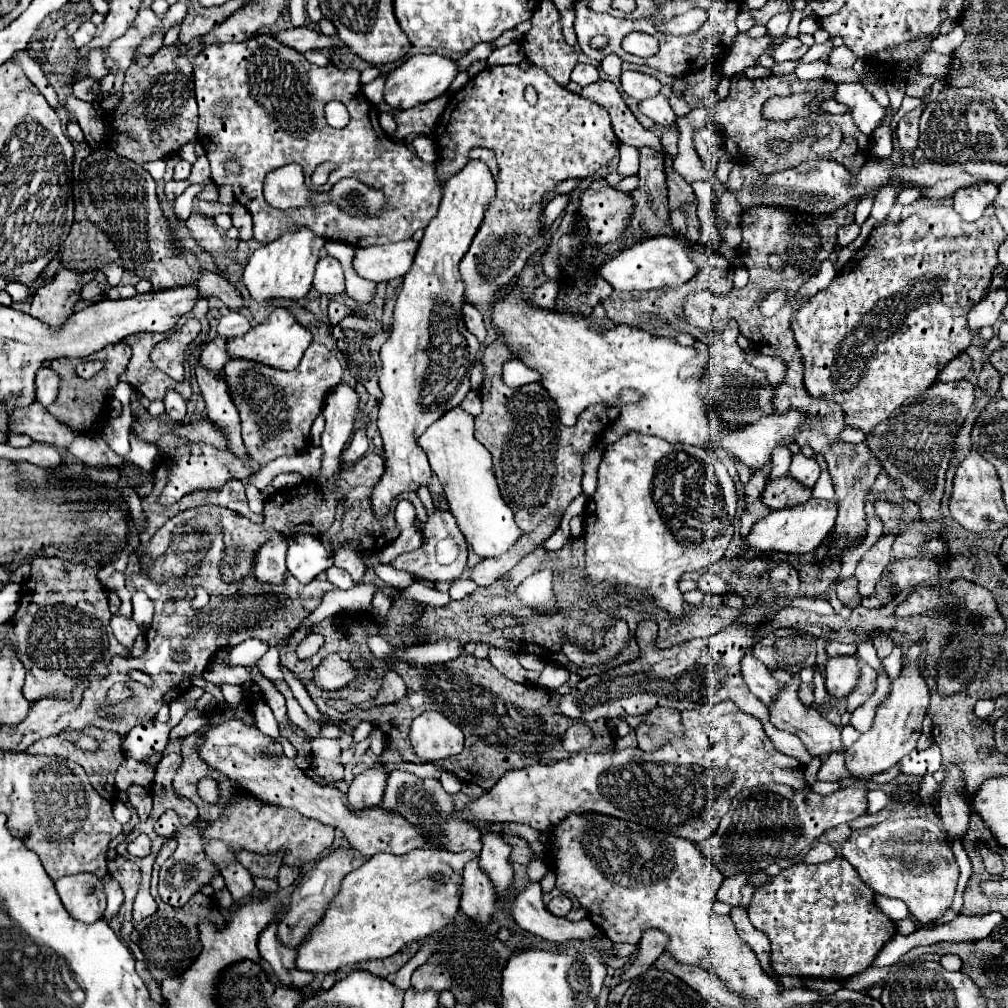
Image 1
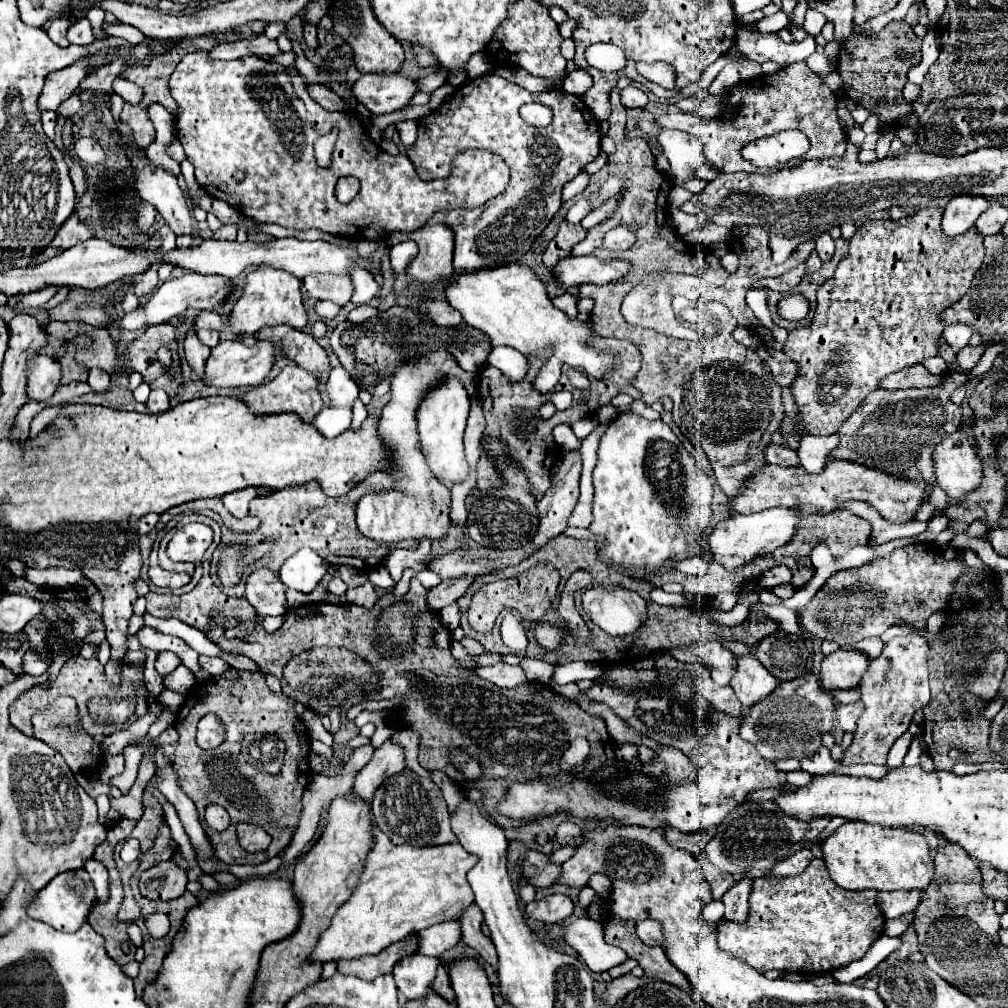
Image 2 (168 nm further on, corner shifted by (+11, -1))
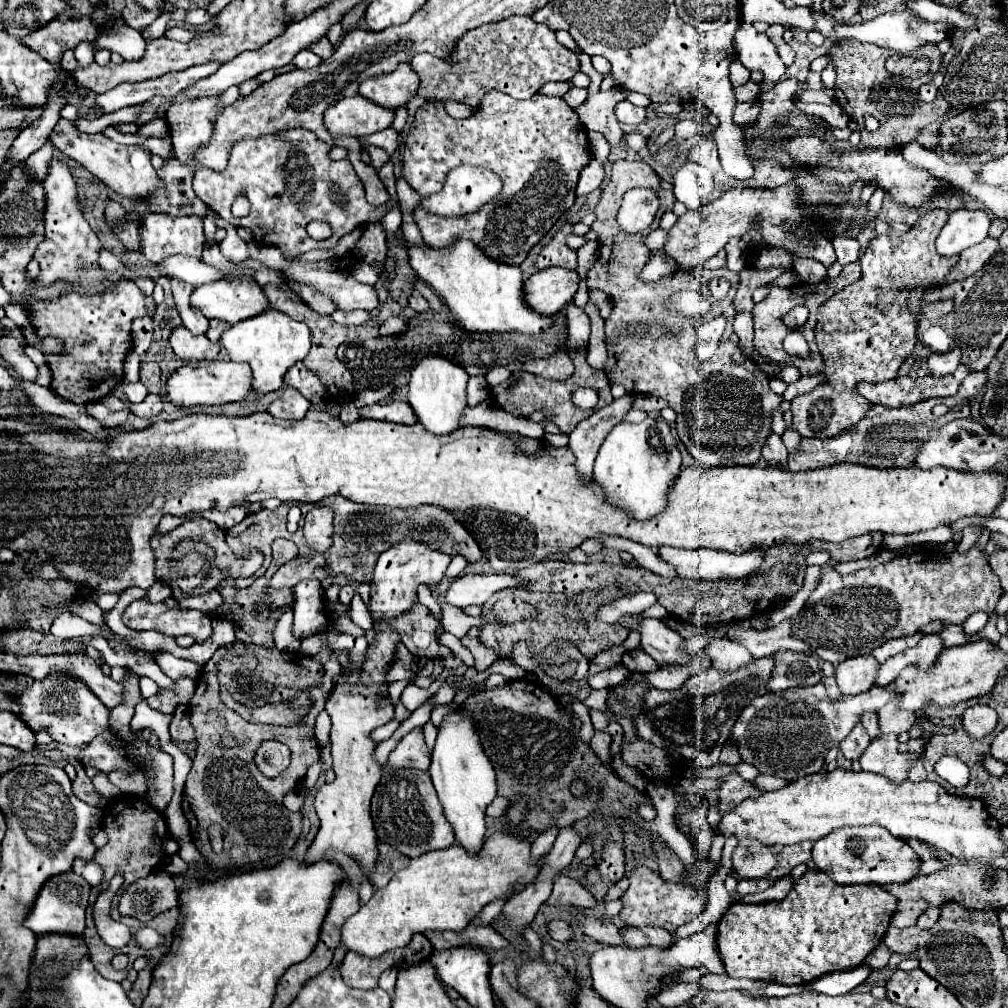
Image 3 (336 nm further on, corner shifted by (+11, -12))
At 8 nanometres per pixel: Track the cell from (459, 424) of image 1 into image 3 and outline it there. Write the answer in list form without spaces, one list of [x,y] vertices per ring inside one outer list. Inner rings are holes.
[[[426,357],[420,361],[408,383],[408,403],[414,409],[418,423],[434,435],[448,435],[460,429],[460,419],[466,409],[466,381],[468,373],[442,357]]]

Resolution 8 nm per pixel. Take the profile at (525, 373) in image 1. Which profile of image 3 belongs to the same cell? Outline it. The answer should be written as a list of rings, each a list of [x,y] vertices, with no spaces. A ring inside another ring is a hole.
[[[502,365],[502,367],[496,367],[496,369],[490,369],[490,371],[486,373],[486,381],[488,381],[490,387],[504,383],[508,377],[510,377],[510,369],[504,367],[504,365]]]

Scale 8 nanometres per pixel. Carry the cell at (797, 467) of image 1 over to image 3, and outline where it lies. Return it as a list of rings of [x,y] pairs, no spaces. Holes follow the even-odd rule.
[[[772,433],[768,439],[770,439],[770,441],[762,447],[762,459],[764,459],[768,465],[780,467],[782,463],[788,461],[788,449],[784,447],[784,443],[782,443],[782,439],[780,439],[778,435]]]

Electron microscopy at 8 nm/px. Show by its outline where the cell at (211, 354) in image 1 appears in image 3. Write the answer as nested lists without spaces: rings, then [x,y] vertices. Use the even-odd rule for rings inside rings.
[[[212,319],[210,321],[210,329],[208,329],[208,333],[206,333],[206,337],[212,341],[212,343],[218,343],[220,341],[220,337],[222,337],[222,333],[228,329],[230,325],[228,323],[224,323],[224,321],[216,321],[216,319]]]

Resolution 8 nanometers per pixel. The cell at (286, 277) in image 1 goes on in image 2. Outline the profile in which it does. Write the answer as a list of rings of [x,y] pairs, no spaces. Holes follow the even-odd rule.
[[[260,266],[252,270],[246,278],[246,286],[242,290],[242,296],[234,304],[230,312],[230,330],[238,340],[242,340],[246,346],[256,344],[256,334],[266,328],[266,326],[278,326],[278,324],[288,324],[296,330],[302,330],[310,324],[308,314],[302,304],[302,294],[300,294],[300,280],[294,278],[292,274],[284,274],[282,270]]]

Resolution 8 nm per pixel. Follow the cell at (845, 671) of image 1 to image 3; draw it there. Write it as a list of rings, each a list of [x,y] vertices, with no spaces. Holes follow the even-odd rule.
[[[872,655],[850,657],[848,661],[836,665],[834,677],[842,695],[856,695],[868,691],[876,679],[878,667],[880,665],[876,663],[876,659],[872,659]]]

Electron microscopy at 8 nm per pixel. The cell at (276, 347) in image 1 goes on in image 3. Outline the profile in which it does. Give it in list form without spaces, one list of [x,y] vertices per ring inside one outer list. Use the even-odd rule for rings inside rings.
[[[206,361],[196,367],[188,363],[188,365],[178,367],[170,375],[166,393],[172,403],[184,405],[184,407],[242,401],[248,393],[252,393],[252,371],[250,371],[250,365],[234,363],[234,361]]]

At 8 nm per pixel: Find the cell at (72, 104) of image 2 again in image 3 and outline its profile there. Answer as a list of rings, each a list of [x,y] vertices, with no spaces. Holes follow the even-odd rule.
[[[48,139],[36,153],[32,153],[28,157],[25,166],[26,179],[32,181],[36,179],[37,181],[44,181],[46,179],[46,171],[48,171],[48,161],[52,159],[54,155],[54,145],[52,141]]]

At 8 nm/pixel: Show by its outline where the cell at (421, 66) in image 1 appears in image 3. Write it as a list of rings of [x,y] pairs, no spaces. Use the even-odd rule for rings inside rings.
[[[362,95],[346,97],[332,103],[324,113],[324,125],[332,135],[372,135],[390,127],[394,121],[394,111],[374,101],[368,101]]]

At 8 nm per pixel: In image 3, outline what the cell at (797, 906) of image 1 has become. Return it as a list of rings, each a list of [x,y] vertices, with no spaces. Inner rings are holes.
[[[808,869],[794,889],[782,901],[770,903],[732,903],[718,923],[716,943],[724,961],[726,973],[734,979],[760,979],[768,983],[802,985],[826,973],[854,969],[864,963],[870,951],[884,939],[888,931],[896,897],[878,885],[836,885],[826,873]]]

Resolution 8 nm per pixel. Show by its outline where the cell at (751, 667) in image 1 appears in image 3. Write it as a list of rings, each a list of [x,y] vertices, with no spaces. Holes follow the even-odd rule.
[[[624,615],[620,619],[628,629],[638,629],[642,633],[644,651],[656,659],[660,665],[690,665],[696,655],[682,649],[684,639],[680,633],[664,627],[658,619],[640,619],[638,615]]]

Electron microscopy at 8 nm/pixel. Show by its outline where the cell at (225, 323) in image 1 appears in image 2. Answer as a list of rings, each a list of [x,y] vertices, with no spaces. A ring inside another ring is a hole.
[[[198,312],[196,318],[194,318],[194,326],[196,328],[216,328],[216,330],[222,330],[224,322],[222,322],[222,316],[218,312]]]

